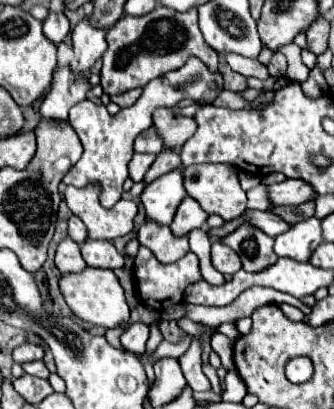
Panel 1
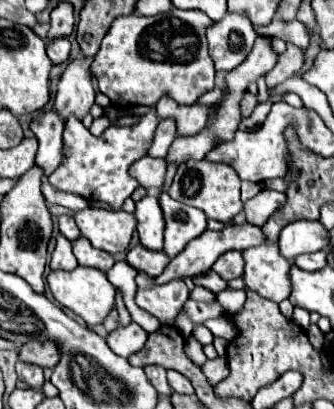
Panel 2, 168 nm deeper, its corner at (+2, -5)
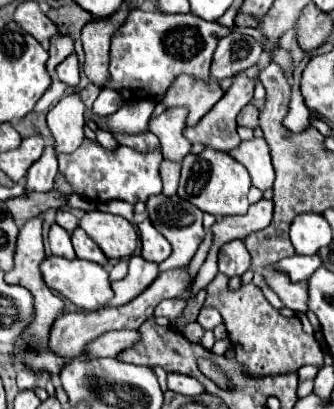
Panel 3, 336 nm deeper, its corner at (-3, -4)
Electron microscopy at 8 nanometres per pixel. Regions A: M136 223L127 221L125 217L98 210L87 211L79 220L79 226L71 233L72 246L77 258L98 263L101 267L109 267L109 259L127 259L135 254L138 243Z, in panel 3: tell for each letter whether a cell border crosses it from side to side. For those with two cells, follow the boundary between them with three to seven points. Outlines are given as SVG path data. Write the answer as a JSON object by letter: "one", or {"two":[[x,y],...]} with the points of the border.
{"A":{"two":[[79,225],[94,242],[108,259]]}}

